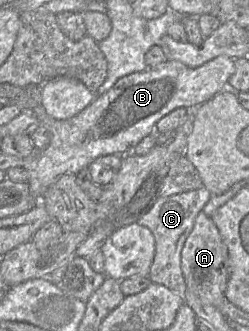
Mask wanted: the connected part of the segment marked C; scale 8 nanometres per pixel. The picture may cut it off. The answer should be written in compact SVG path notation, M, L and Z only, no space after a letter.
M204 187L168 197L160 197L152 208L136 222L147 227L155 240L154 259L148 278L155 284L164 285L182 299L187 285L181 270L181 251L193 229L197 215L211 197L212 194Z

